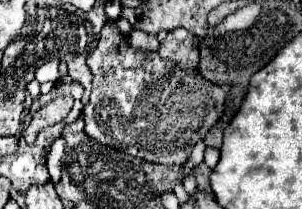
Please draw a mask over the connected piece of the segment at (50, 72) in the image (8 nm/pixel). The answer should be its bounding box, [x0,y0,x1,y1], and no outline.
[35,60,59,82]

